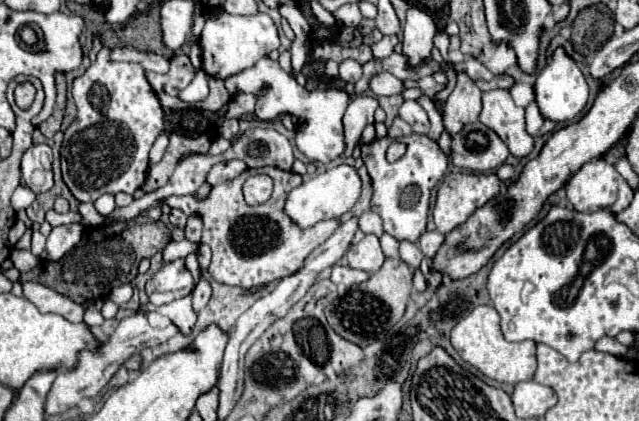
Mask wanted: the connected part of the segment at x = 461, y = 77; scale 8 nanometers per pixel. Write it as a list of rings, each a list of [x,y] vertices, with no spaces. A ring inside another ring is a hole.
[[[458,74],[456,88],[444,104],[444,128],[454,136],[468,122],[476,122],[482,112],[480,88],[468,74]]]

